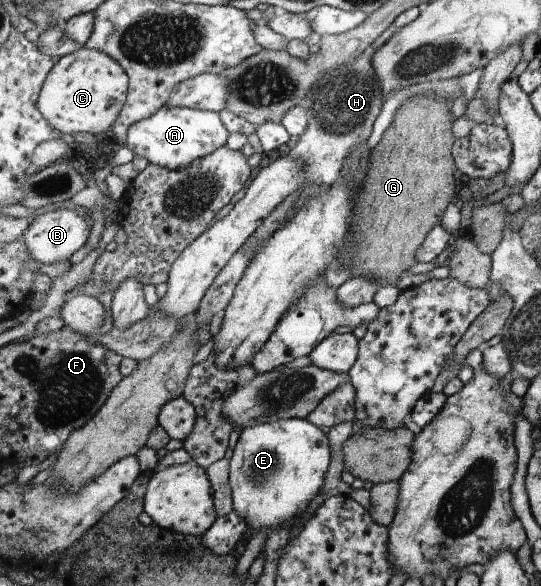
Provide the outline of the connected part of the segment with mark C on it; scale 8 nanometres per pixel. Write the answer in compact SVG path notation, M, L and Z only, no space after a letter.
M85 46L68 54L54 65L42 88L38 108L46 120L61 133L90 132L104 138L109 135L112 124L118 120L130 86L129 73L109 53Z

